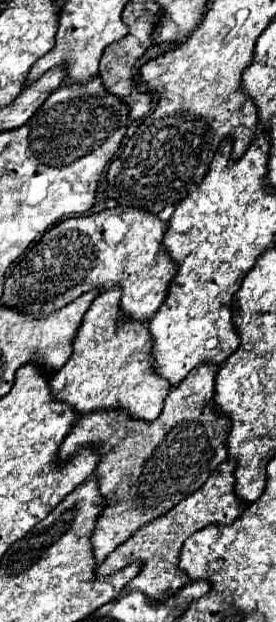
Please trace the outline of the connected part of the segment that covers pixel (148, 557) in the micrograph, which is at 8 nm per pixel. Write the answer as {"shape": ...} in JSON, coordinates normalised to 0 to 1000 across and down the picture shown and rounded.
{"shape":[[[815,740],[757,768],[750,775],[692,797],[678,797],[663,807],[649,807],[649,814],[627,814],[605,826],[591,826],[591,833],[569,833],[562,839],[504,849],[460,871],[446,871],[446,878],[424,878],[424,884],[409,884],[380,904],[366,910],[351,910],[344,923],[359,926],[395,926],[431,920],[438,913],[453,913],[475,904],[504,904],[511,916],[504,923],[460,936],[460,942],[438,949],[431,958],[460,958],[482,949],[547,949],[547,958],[576,958],[569,968],[598,968],[612,958],[627,958],[656,942],[678,939],[678,923],[663,923],[641,910],[649,904],[649,884],[663,878],[663,871],[736,852],[750,842],[772,846],[830,846],[888,817],[895,810],[851,801],[844,791],[844,752],[851,743]]]}

